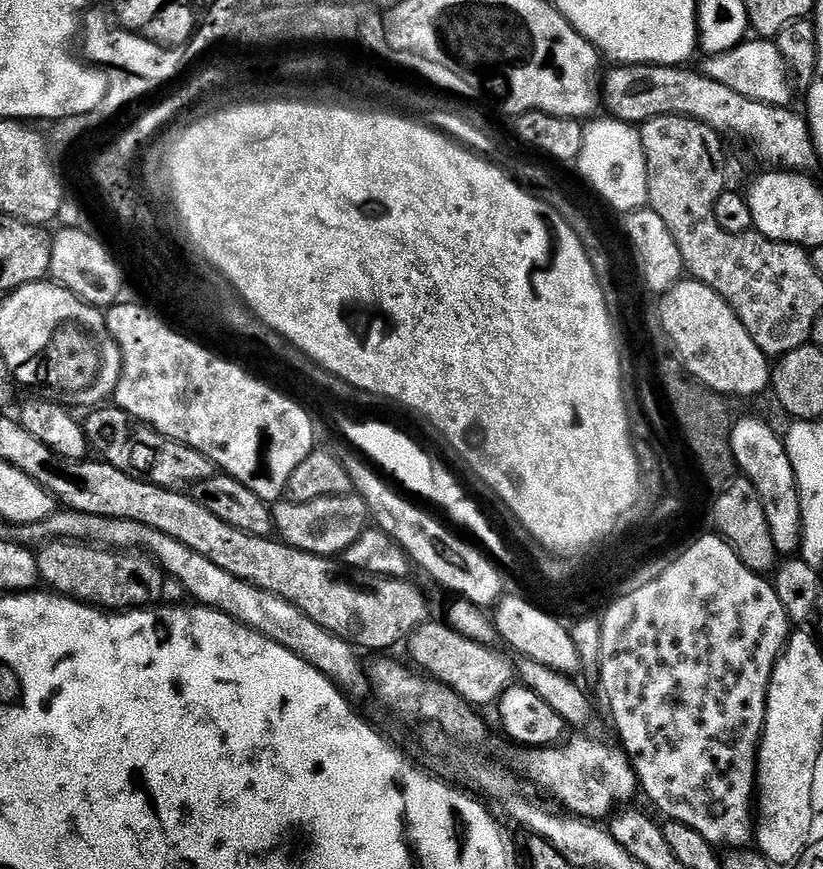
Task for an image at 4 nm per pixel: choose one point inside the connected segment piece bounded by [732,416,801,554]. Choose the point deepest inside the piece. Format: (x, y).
(759, 451)

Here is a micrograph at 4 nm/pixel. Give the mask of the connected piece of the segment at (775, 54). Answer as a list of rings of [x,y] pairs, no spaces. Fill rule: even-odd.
[[[768,38],[755,39],[745,39],[731,48],[721,49],[709,55],[712,57],[700,65],[700,70],[705,76],[730,86],[752,100],[762,101],[764,104],[787,105],[790,102],[790,77],[780,47]]]

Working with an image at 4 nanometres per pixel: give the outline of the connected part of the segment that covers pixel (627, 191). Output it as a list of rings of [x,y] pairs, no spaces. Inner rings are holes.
[[[593,119],[593,124],[584,128],[584,141],[578,161],[583,179],[588,184],[595,182],[596,186],[592,190],[598,191],[603,201],[607,205],[613,204],[620,214],[645,207],[648,204],[648,171],[639,131],[623,120],[598,119]]]

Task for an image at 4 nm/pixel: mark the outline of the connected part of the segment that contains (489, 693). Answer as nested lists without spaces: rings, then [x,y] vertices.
[[[435,618],[425,620],[412,629],[406,640],[407,644],[418,663],[429,668],[426,669],[429,673],[435,674],[441,684],[447,684],[461,700],[468,701],[469,705],[495,705],[501,693],[513,683],[514,660],[512,664],[506,653],[492,648],[496,646],[474,636],[465,636],[447,622],[439,624]]]

